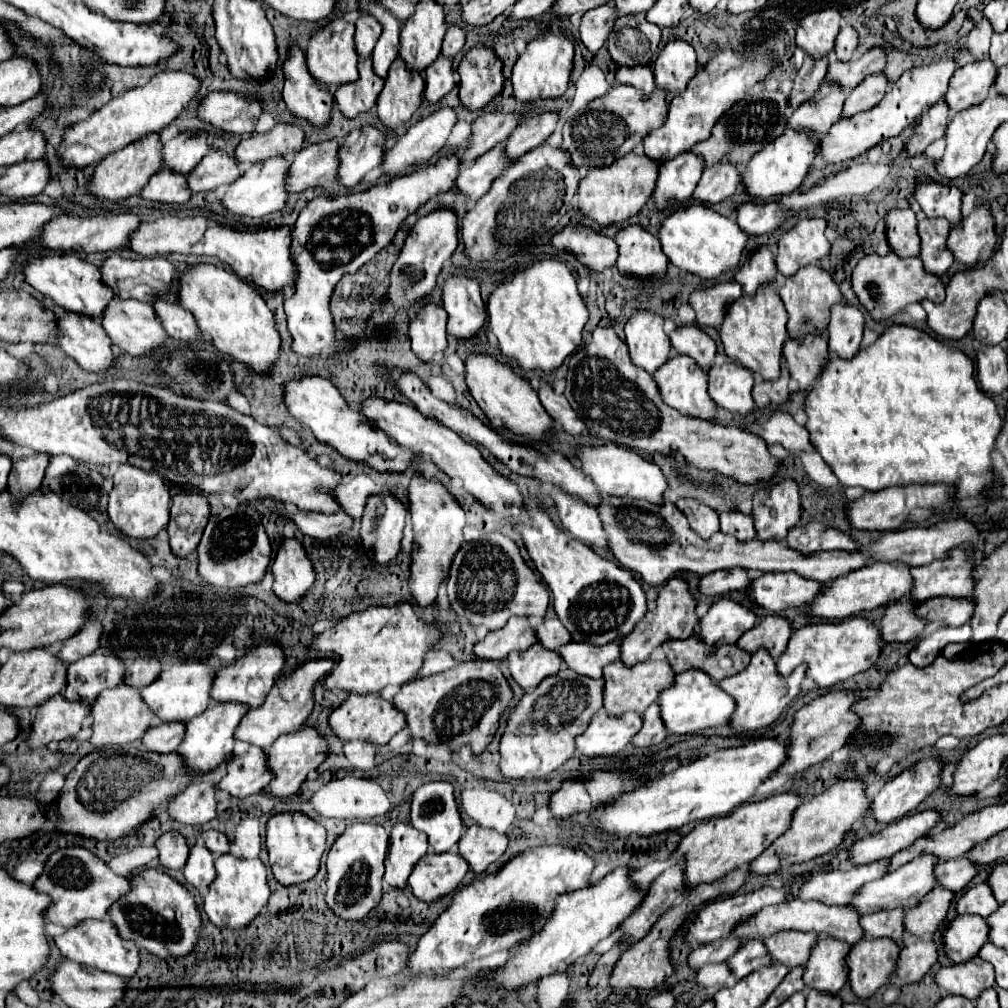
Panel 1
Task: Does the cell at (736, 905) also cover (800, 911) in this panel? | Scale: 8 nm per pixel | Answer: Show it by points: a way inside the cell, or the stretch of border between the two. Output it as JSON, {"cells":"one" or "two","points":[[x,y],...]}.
{"cells":"two","points":[[733,935],[733,931],[742,922],[748,921],[766,906],[782,904],[782,902],[786,902],[786,900],[791,898]]}

